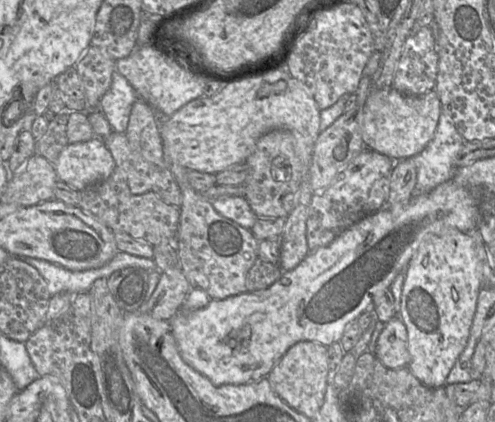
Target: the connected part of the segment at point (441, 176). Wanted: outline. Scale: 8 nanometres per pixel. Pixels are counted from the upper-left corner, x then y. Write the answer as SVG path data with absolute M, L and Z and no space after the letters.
M441 112L434 137L421 153L413 157L417 168L417 194L427 193L438 185L453 179L456 158L464 143L465 140L458 133L450 117Z

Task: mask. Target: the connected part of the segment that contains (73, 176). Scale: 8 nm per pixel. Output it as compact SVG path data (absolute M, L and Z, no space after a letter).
M95 135L88 141L68 144L53 166L58 180L78 191L106 180L116 167L104 140Z

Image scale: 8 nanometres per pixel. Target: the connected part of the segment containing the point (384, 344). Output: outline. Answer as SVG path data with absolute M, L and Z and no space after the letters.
M399 315L385 324L376 343L375 355L389 369L408 367L408 333Z

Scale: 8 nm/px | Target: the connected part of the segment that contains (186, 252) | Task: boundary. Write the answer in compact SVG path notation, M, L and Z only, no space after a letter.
M169 162L169 170L172 172L182 193L180 220L177 231L179 268L182 270L191 288L204 290L212 300L223 300L248 292L247 274L259 257L259 241L250 230L216 212L212 203L191 187L187 174L188 171L193 170L188 170L173 162Z

